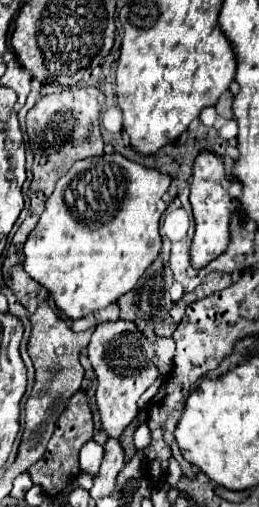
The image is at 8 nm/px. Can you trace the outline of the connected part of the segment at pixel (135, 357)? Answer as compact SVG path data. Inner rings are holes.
M106 321L100 323L86 347L88 359L98 377L96 403L102 417L102 429L110 437L120 437L122 431L138 415L138 399L160 377L156 367L156 351L148 337L132 325L132 321Z

